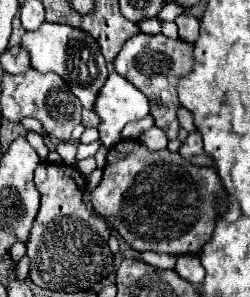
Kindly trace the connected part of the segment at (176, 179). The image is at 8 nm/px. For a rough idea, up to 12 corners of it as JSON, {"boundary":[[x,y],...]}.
{"boundary":[[110,148],[94,212],[134,250],[198,254],[214,168]]}

